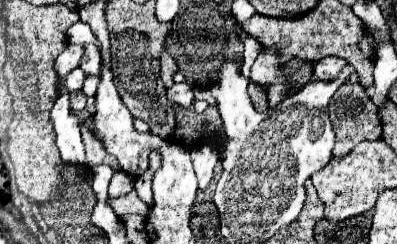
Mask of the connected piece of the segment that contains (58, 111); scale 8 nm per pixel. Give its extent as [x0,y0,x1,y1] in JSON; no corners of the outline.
[50,96,84,164]

